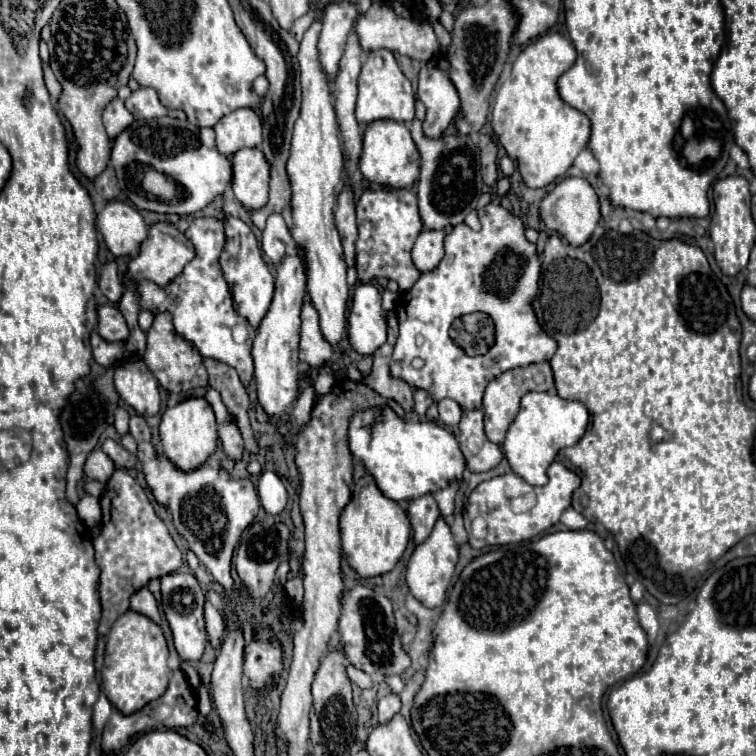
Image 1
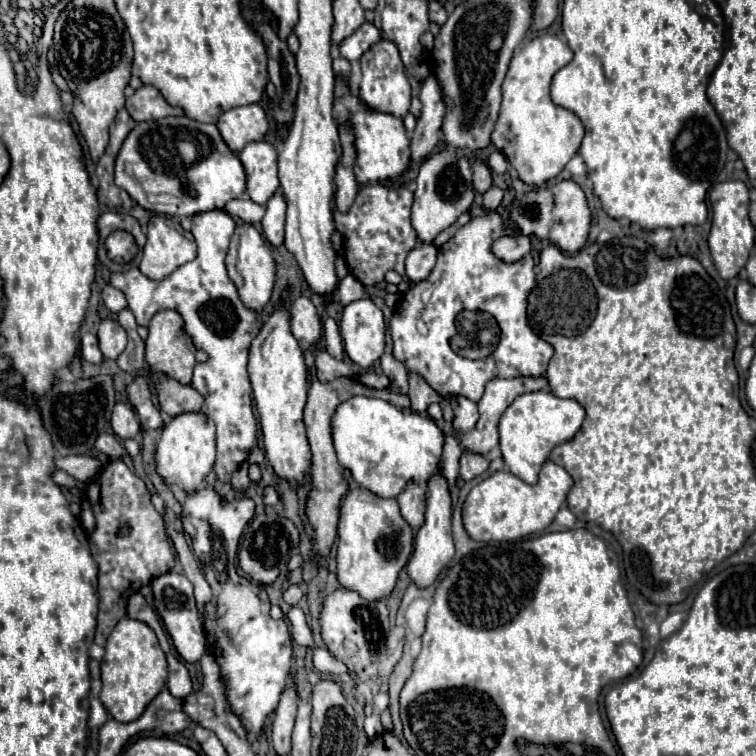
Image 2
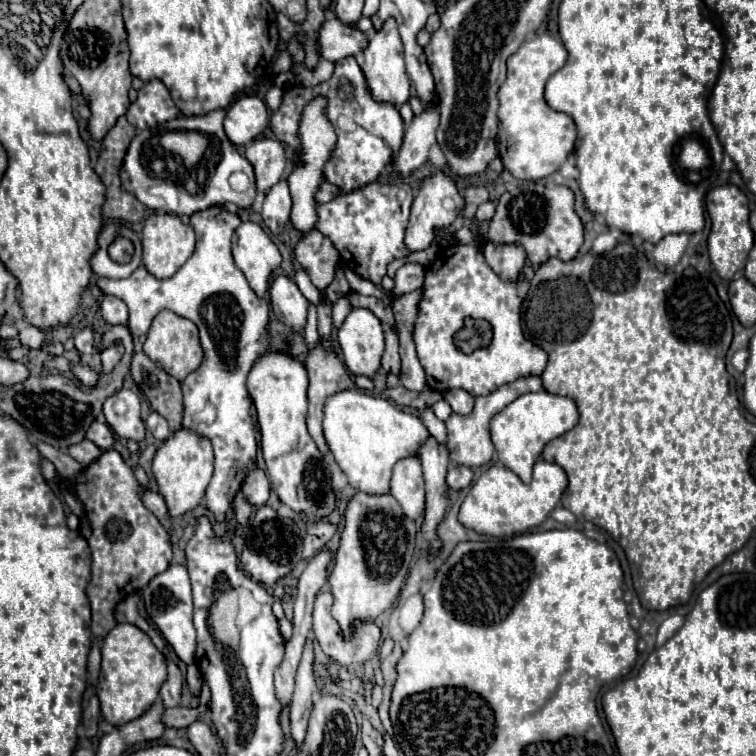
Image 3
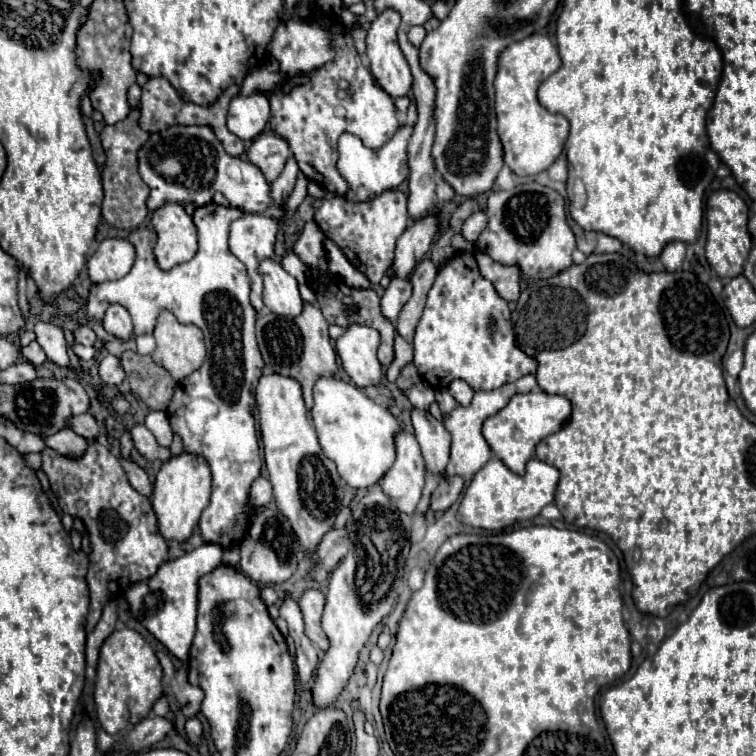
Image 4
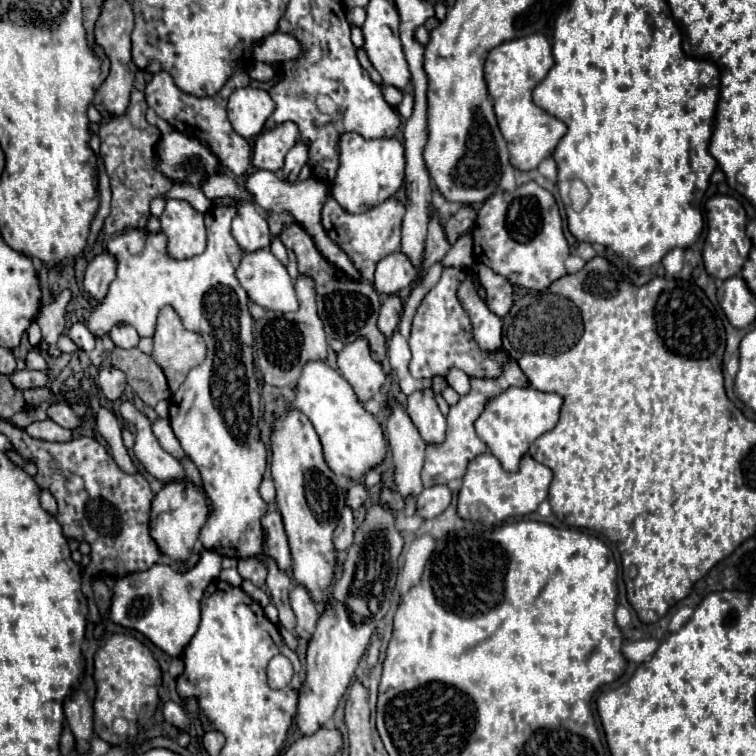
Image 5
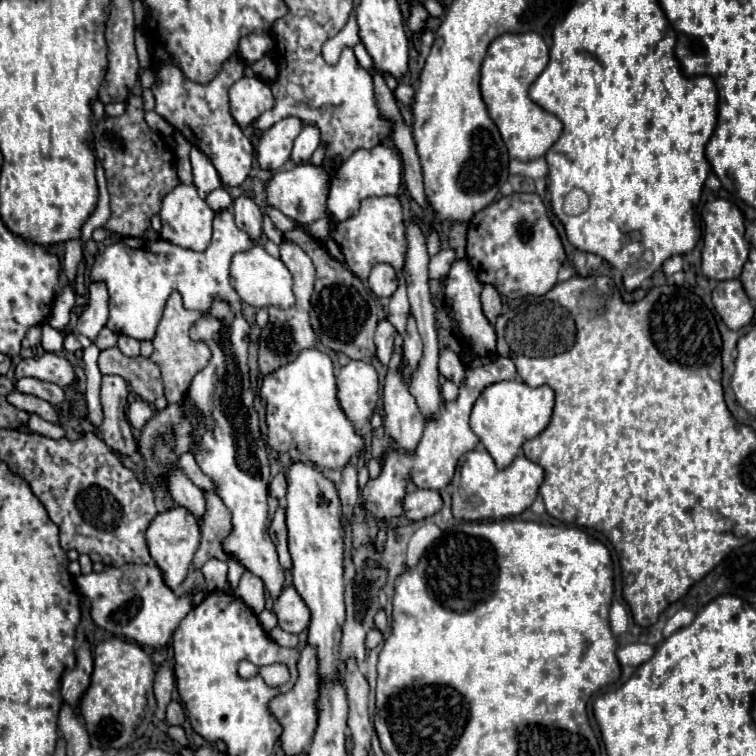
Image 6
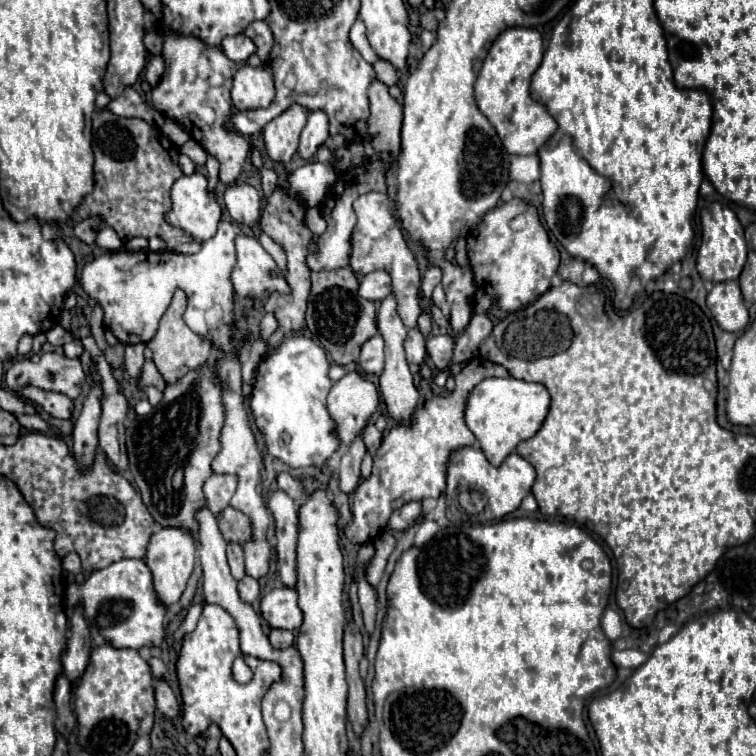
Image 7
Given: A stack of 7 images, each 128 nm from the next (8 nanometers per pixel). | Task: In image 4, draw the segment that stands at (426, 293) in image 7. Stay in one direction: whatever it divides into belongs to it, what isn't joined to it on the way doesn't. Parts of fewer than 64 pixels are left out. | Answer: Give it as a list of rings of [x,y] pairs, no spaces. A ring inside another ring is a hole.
[[[476,212],[476,214],[472,214],[466,222],[464,222],[464,226],[462,226],[462,236],[464,236],[464,240],[466,242],[470,242],[470,244],[474,244],[474,240],[478,238],[478,234],[486,228],[486,224],[488,224],[488,218],[486,218],[486,214],[484,212]]]

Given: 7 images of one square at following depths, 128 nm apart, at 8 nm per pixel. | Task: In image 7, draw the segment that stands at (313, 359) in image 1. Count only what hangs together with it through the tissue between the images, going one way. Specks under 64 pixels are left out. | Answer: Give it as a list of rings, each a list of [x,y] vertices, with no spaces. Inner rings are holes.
[[[240,234],[234,240],[236,244],[236,266],[232,270],[232,286],[236,294],[244,298],[264,298],[270,292],[286,294],[290,286],[284,276],[272,278],[270,272],[276,268],[272,256],[260,246],[260,242],[252,236]]]

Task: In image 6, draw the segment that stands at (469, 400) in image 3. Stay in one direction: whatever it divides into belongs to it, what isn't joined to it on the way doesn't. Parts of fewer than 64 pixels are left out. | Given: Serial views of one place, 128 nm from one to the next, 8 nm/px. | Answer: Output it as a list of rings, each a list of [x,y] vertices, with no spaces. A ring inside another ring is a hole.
[[[442,346],[442,350],[440,350],[438,370],[444,378],[452,380],[454,384],[462,384],[462,380],[464,380],[464,364],[462,364],[460,356],[448,346]]]

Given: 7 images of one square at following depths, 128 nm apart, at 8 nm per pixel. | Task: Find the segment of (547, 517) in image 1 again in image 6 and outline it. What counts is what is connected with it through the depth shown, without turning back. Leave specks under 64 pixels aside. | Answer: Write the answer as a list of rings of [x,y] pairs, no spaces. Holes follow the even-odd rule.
[[[476,448],[466,452],[456,468],[452,478],[452,512],[454,518],[462,520],[498,520],[506,516],[522,514],[538,496],[538,488],[544,480],[544,470],[528,460],[524,454],[518,454],[512,464],[504,470],[498,470],[492,456]]]

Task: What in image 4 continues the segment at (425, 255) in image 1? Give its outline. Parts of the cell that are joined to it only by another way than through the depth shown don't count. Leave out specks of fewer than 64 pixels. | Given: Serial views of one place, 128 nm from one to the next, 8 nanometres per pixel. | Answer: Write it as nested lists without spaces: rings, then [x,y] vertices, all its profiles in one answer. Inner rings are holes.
[[[394,278],[390,282],[390,286],[386,288],[384,296],[382,296],[382,304],[380,310],[384,312],[384,316],[392,322],[398,320],[400,310],[404,308],[404,304],[408,302],[408,298],[412,296],[412,284],[408,278]]]

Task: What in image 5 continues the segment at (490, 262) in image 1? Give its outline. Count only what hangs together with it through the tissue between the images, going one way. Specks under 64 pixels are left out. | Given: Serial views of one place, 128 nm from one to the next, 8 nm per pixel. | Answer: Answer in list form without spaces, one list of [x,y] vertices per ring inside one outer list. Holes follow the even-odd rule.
[[[444,268],[438,284],[432,290],[428,290],[422,304],[418,306],[410,332],[410,350],[412,350],[410,374],[414,378],[446,376],[446,372],[452,366],[464,370],[468,376],[496,378],[502,372],[502,362],[510,360],[504,350],[482,352],[474,342],[470,332],[470,320],[456,296],[456,290],[464,278],[466,278],[466,270]]]

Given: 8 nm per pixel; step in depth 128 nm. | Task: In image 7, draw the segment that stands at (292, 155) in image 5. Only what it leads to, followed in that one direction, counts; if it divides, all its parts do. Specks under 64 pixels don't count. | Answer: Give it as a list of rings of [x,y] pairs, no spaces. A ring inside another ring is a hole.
[[[310,112],[308,114],[308,122],[302,130],[302,136],[300,136],[300,148],[298,148],[298,154],[308,160],[316,154],[316,150],[324,144],[324,140],[328,138],[328,116],[326,112]]]

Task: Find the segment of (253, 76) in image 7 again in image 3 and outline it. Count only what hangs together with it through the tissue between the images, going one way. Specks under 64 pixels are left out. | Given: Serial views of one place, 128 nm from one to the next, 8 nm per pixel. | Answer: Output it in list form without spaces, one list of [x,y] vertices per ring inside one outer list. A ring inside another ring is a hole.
[[[242,96],[226,114],[224,130],[234,146],[244,146],[258,138],[268,126],[268,108],[258,96]]]

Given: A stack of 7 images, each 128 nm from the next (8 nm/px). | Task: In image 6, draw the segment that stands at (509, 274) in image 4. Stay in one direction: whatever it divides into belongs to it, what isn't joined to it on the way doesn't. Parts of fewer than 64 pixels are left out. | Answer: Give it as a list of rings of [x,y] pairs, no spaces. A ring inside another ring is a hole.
[[[486,284],[484,290],[482,290],[482,294],[480,294],[480,302],[482,302],[484,316],[488,318],[490,324],[494,324],[496,318],[498,318],[498,314],[500,314],[500,310],[502,310],[502,298],[500,298],[498,290],[494,286]]]

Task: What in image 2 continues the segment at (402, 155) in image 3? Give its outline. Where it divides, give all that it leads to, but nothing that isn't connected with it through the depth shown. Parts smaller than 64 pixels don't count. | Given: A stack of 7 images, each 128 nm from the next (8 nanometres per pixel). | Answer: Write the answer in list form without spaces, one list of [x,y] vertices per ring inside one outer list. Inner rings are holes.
[[[430,74],[424,80],[420,102],[422,102],[422,114],[416,122],[416,128],[410,140],[410,152],[412,152],[410,160],[412,162],[426,160],[440,140],[440,126],[442,126],[446,106],[442,100],[442,90],[440,90],[436,74]]]

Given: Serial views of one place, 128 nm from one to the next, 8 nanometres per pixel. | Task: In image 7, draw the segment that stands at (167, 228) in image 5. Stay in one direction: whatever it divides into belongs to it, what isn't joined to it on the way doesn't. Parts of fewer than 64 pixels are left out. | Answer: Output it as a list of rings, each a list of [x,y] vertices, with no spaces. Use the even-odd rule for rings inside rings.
[[[194,172],[194,174],[182,176],[174,182],[174,186],[172,186],[172,210],[166,216],[166,220],[172,226],[182,228],[184,232],[192,234],[198,242],[204,242],[216,234],[220,218],[222,218],[222,206],[218,204],[216,194],[208,190],[208,178],[204,172]]]

